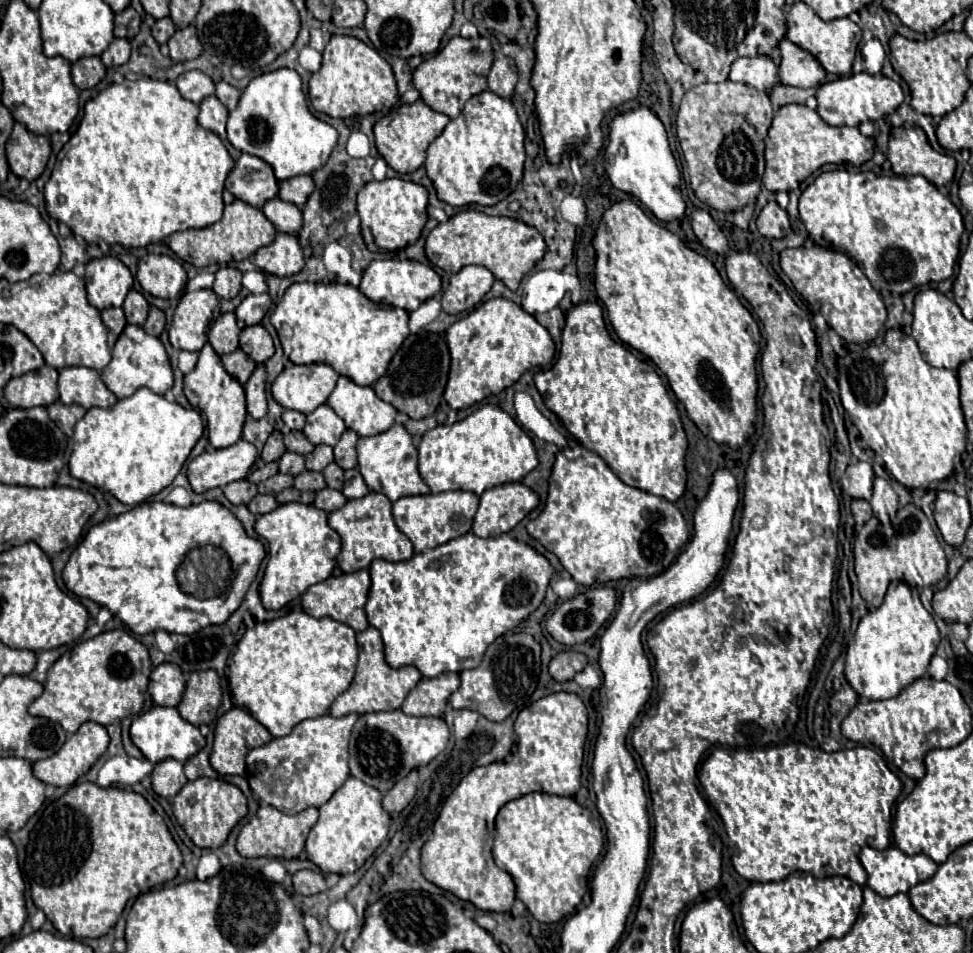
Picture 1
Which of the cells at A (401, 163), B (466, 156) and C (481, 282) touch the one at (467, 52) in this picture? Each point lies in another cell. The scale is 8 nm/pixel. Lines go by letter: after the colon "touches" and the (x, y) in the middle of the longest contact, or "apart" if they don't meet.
A: touches (434, 109)
B: touches (466, 102)
C: apart

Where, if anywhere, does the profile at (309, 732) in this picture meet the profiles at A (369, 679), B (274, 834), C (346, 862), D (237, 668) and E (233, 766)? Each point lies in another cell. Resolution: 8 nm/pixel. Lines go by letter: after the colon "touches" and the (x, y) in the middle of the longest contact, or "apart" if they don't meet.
A: touches (343, 715)
B: touches (287, 813)
C: touches (334, 792)
D: touches (299, 723)
E: touches (252, 749)

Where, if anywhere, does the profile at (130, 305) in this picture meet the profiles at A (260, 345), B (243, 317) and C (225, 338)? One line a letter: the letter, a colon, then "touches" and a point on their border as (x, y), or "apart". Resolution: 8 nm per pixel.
A: apart
B: apart
C: apart

